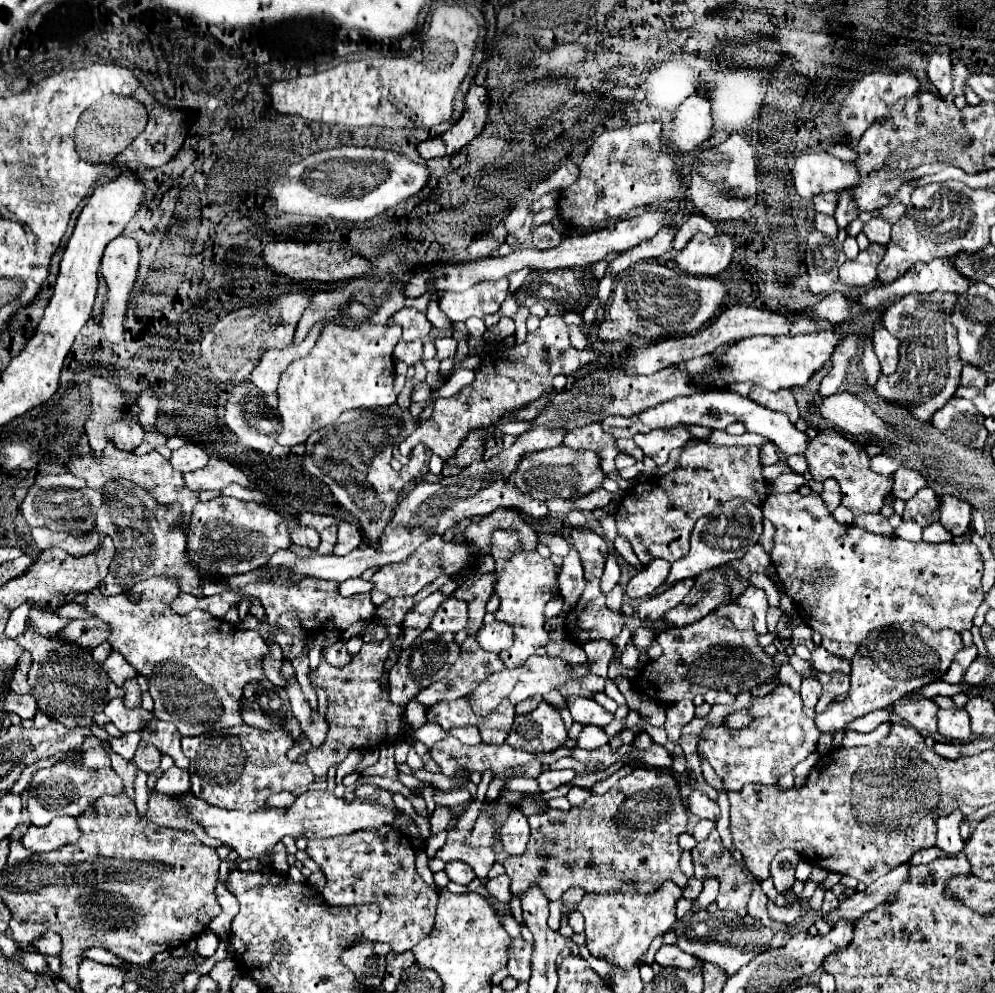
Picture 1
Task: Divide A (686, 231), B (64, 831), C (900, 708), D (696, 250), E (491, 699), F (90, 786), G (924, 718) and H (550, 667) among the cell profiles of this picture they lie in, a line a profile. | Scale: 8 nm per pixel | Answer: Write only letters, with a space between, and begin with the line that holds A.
A
B
C G
D
E H
F

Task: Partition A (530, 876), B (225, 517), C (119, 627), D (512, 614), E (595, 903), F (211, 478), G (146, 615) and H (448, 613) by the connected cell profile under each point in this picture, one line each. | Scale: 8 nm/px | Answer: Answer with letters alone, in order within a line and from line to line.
A
B
C G
D
E
F
H

